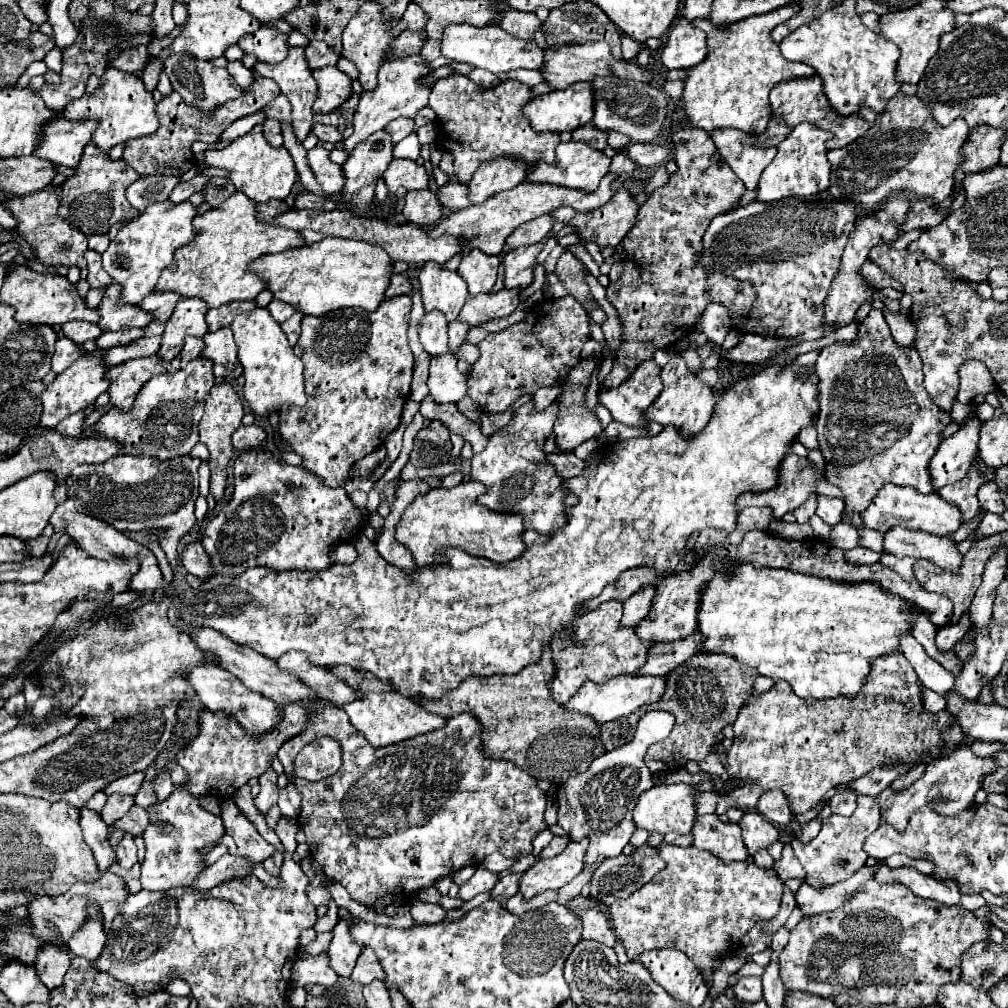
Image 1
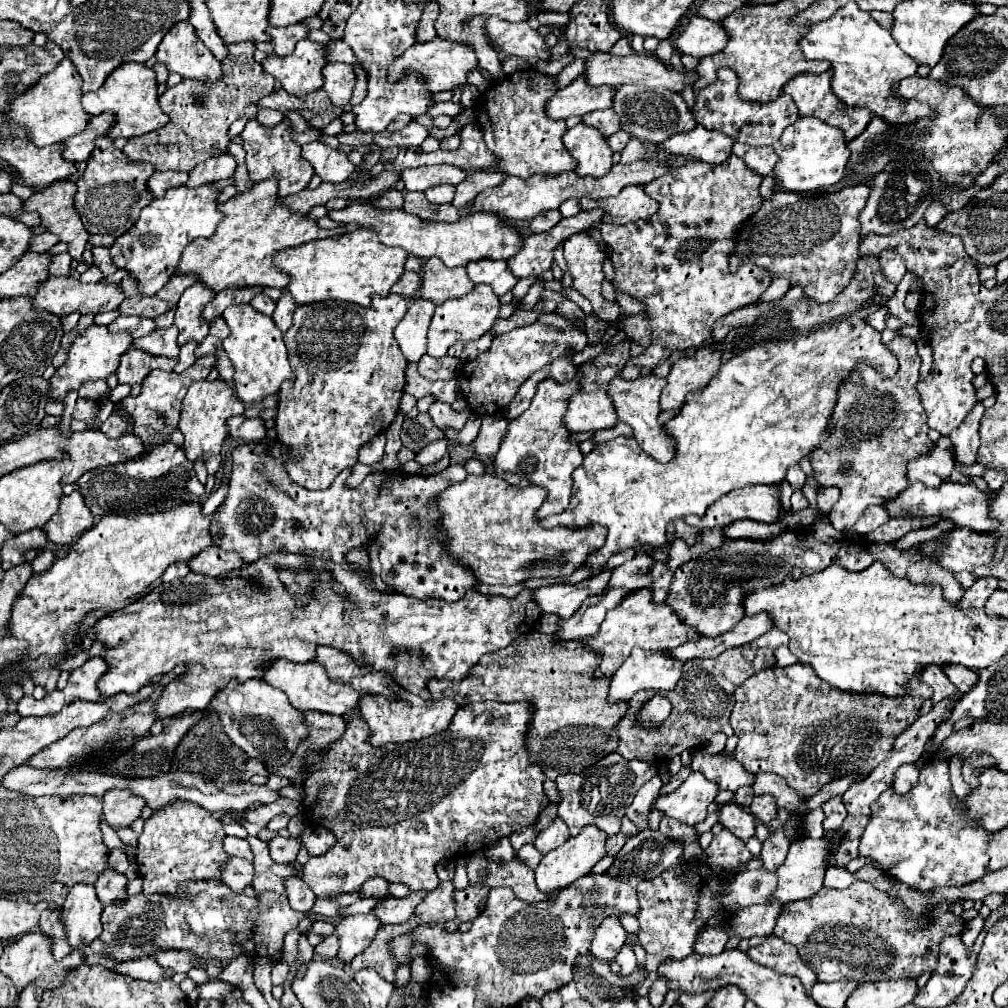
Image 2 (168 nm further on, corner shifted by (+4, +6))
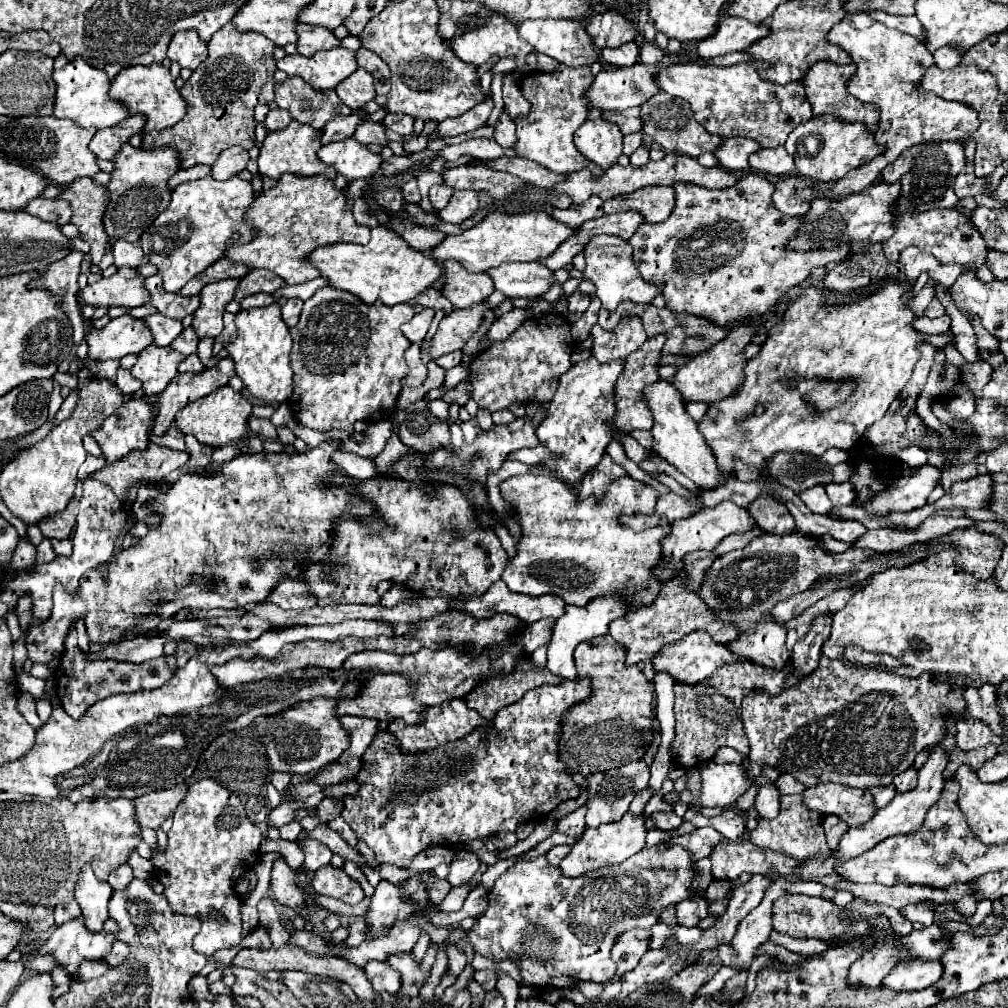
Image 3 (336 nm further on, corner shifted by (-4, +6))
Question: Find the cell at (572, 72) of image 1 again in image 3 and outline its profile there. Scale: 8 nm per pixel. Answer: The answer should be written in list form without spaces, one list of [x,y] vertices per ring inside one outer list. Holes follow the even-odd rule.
[[[748,61],[732,67],[714,67],[714,65],[672,65],[658,73],[660,87],[690,103],[694,119],[710,133],[722,137],[750,137],[762,147],[780,147],[786,143],[788,135],[800,123],[806,123],[812,117],[812,107],[806,101],[802,81],[776,85],[766,83],[758,71],[766,63]]]

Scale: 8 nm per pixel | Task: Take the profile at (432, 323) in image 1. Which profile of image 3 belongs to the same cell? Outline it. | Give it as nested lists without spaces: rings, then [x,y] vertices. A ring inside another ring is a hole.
[[[420,309],[414,319],[410,319],[408,323],[402,325],[402,333],[412,341],[412,343],[422,343],[428,329],[430,329],[430,323],[432,323],[432,317],[434,317],[434,311],[432,309]]]

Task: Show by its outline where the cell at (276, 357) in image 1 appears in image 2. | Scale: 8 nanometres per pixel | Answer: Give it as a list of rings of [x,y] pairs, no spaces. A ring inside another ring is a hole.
[[[234,305],[228,307],[222,317],[228,323],[230,335],[222,339],[222,347],[228,355],[228,359],[234,365],[234,385],[236,395],[244,403],[260,403],[266,395],[278,393],[280,385],[288,379],[294,379],[294,373],[288,365],[286,345],[282,341],[280,329],[274,325],[274,321],[260,311],[254,311],[252,305]]]

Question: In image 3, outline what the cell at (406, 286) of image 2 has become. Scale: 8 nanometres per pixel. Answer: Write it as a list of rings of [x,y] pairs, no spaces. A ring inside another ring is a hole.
[[[434,287],[426,289],[424,293],[420,293],[420,297],[416,299],[416,303],[422,305],[422,307],[430,307],[430,309],[444,311],[446,315],[448,315],[448,311],[454,311],[454,305],[440,291],[436,291]]]

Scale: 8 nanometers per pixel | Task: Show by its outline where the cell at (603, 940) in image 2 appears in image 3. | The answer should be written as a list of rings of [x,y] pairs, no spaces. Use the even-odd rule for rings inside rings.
[[[630,929],[624,935],[620,935],[612,949],[612,959],[616,961],[618,971],[611,982],[608,981],[605,985],[617,982],[622,973],[632,971],[638,965],[638,961],[644,957],[644,953],[650,951],[650,943],[652,943],[650,929]]]

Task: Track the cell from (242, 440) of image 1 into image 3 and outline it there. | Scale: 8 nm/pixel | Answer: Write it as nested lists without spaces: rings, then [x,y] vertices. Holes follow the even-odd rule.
[[[250,417],[248,421],[248,427],[250,431],[256,435],[256,437],[262,437],[262,439],[276,439],[276,429],[274,425],[270,423],[270,419],[260,419],[260,417]]]

